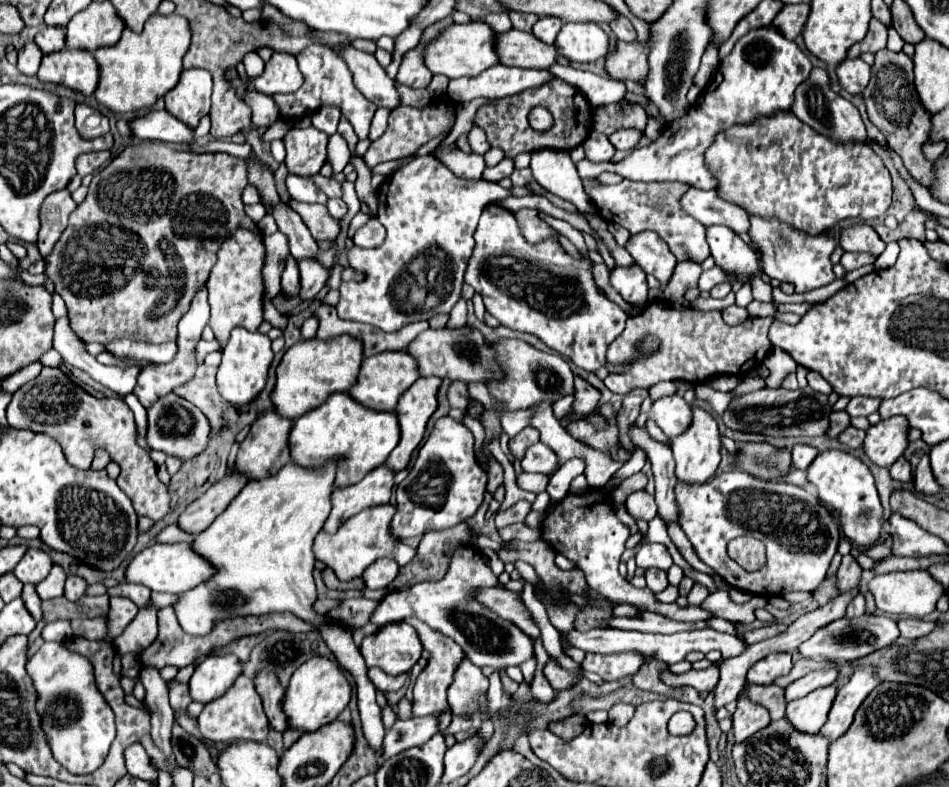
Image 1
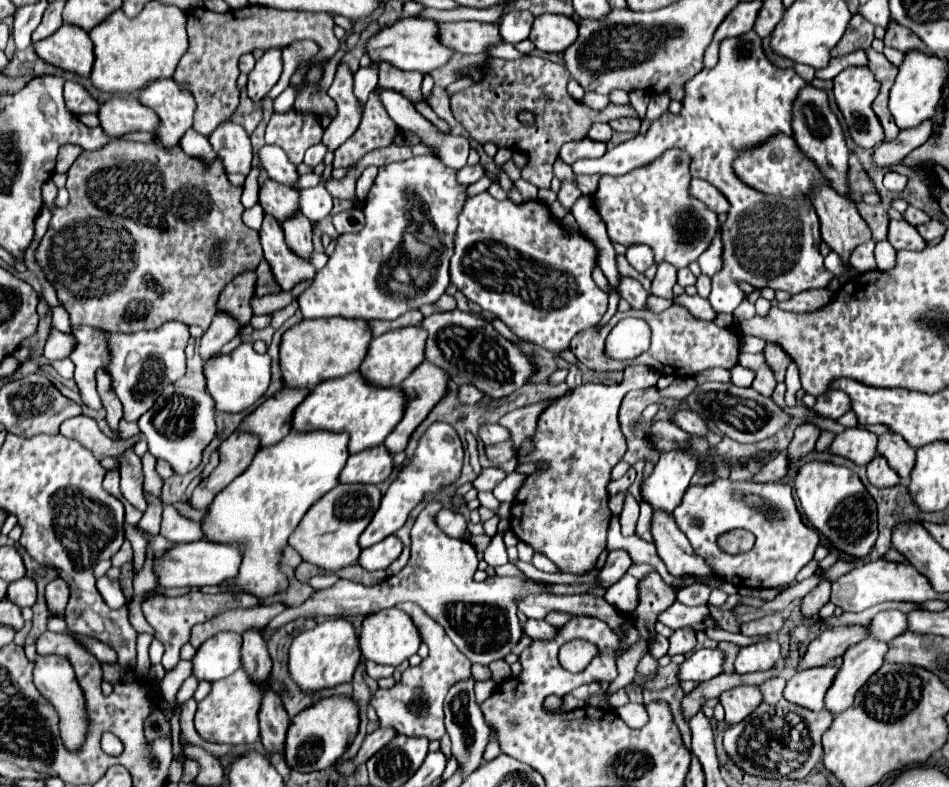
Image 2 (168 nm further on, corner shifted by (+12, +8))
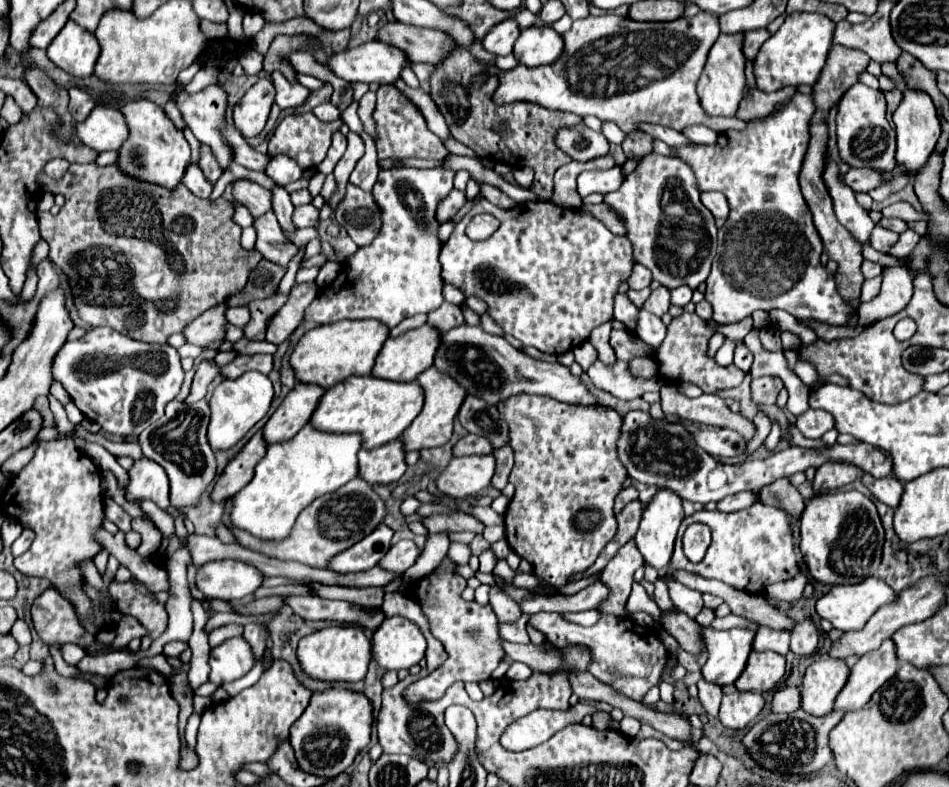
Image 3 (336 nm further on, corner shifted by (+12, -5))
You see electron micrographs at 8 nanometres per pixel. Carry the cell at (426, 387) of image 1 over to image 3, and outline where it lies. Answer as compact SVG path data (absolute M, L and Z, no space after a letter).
M434 366L428 368L426 372L422 372L416 382L424 390L424 410L422 410L420 418L416 418L416 422L412 422L412 426L408 426L408 430L404 432L404 438L400 438L404 444L404 452L444 446L452 436L452 420L454 420L456 412L460 410L460 404L466 396L464 388L460 388L458 382L454 382L446 374L440 374Z

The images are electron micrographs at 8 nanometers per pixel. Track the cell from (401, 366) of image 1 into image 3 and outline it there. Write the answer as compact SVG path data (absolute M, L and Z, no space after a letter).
M428 324L416 328L416 330L410 330L410 332L404 332L396 338L388 338L376 358L376 364L372 368L372 376L376 378L382 378L382 380L392 380L392 382L412 382L418 378L420 372L428 370L432 366L432 360L434 360L434 352L440 344L440 332Z

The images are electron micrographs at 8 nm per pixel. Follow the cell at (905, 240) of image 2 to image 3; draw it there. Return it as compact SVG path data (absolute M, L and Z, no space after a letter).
M876 226L876 228L872 230L870 244L872 244L874 250L888 254L888 250L898 242L898 238L900 238L900 234L896 234L896 232L892 232L892 230L886 230L886 228L882 228L882 226Z

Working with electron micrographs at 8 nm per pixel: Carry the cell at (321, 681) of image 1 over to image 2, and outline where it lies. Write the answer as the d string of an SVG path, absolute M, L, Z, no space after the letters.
M328 619L318 623L314 629L302 631L290 647L290 675L306 691L316 691L324 687L334 687L338 683L352 681L352 675L360 663L360 643L358 635L350 621L346 619Z

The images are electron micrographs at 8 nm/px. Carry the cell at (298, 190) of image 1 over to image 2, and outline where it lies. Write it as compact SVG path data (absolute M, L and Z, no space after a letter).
M264 145L258 151L258 159L260 159L262 169L270 175L270 179L274 179L278 183L284 183L284 185L296 183L296 179L298 179L296 167L288 161L286 153L280 147L276 147L276 145Z

